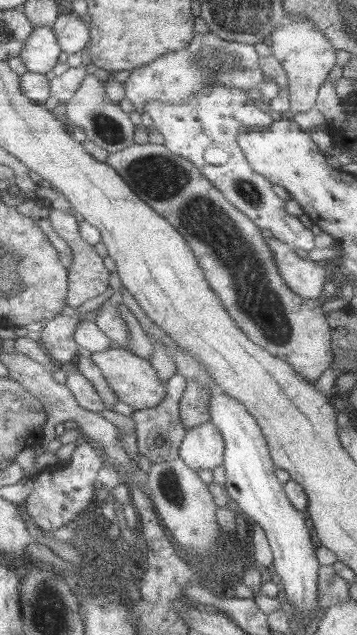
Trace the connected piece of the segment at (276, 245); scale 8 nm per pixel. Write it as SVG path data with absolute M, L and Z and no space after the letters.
M274 238L265 239L284 284L302 300L316 300L326 281L328 264L300 259L292 247Z

